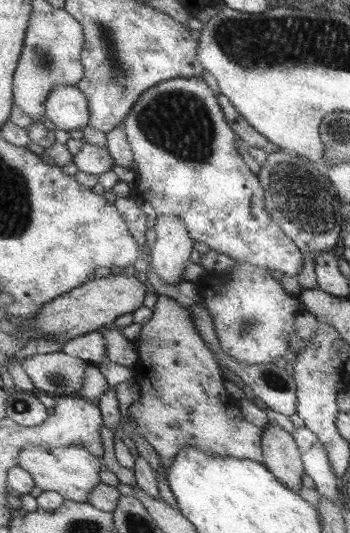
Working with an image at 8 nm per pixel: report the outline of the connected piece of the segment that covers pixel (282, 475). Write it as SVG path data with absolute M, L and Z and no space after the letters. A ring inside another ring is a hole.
M268 423L262 439L264 465L293 491L299 489L303 465L295 437L279 425Z

